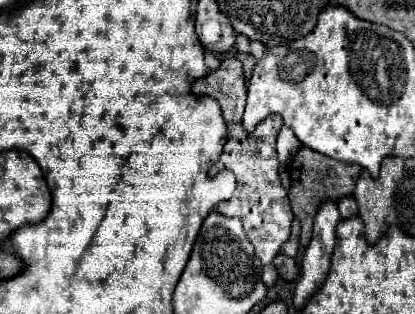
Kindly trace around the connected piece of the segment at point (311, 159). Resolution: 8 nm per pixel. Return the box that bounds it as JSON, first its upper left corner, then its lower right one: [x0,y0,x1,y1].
[289,146,361,246]

